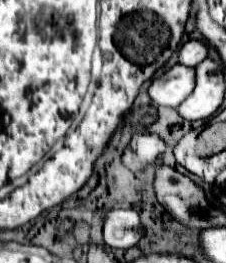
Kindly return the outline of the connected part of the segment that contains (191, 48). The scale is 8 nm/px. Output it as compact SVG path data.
M187 41L181 45L179 49L179 59L177 63L185 65L185 67L195 67L197 63L201 63L207 57L207 45L203 41Z

